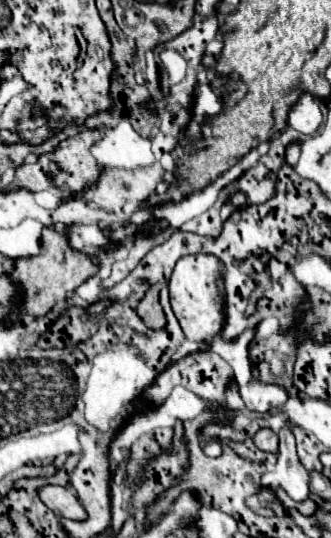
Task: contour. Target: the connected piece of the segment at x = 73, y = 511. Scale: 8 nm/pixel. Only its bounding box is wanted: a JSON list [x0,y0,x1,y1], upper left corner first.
[40,486,86,520]

